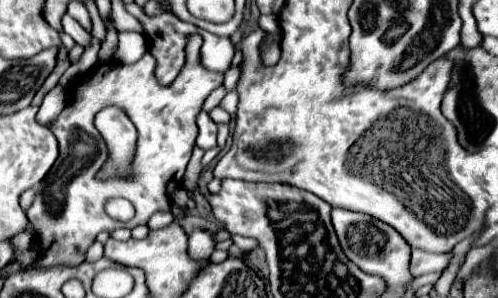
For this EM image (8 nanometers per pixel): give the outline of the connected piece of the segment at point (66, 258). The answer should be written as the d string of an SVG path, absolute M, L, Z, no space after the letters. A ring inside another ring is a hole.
M189 36L187 64L171 86L161 86L155 78L155 58L145 54L135 64L109 64L103 72L85 76L69 90L69 102L59 118L51 124L53 134L59 140L59 158L43 182L43 190L35 202L27 208L27 218L39 238L39 258L33 266L79 266L83 252L95 242L99 232L111 232L115 228L135 228L147 224L155 212L171 212L171 192L183 184L187 162L197 138L195 118L201 112L205 98L223 84L221 72L205 70L201 64L202 38ZM103 106L119 106L131 110L131 120L139 132L137 154L133 162L133 178L97 180L97 172L107 160L107 146L101 134L95 130L93 118ZM111 198L127 198L135 206L135 216L129 222L117 222L107 216L105 204Z

